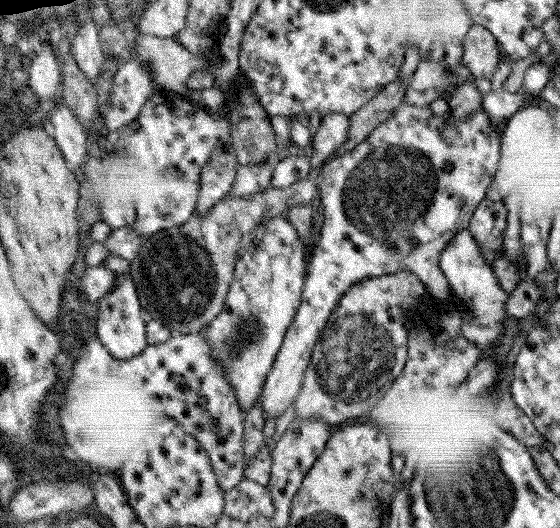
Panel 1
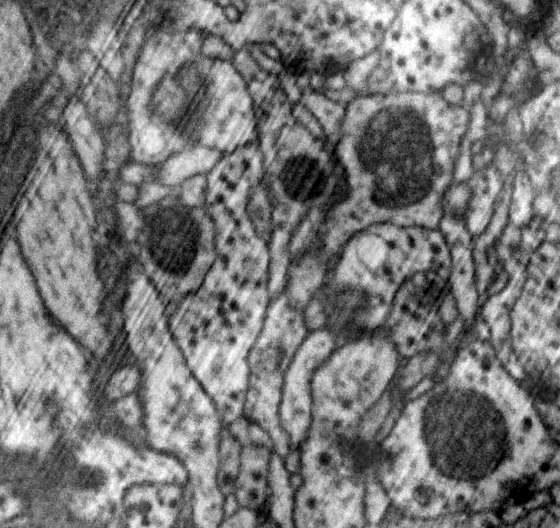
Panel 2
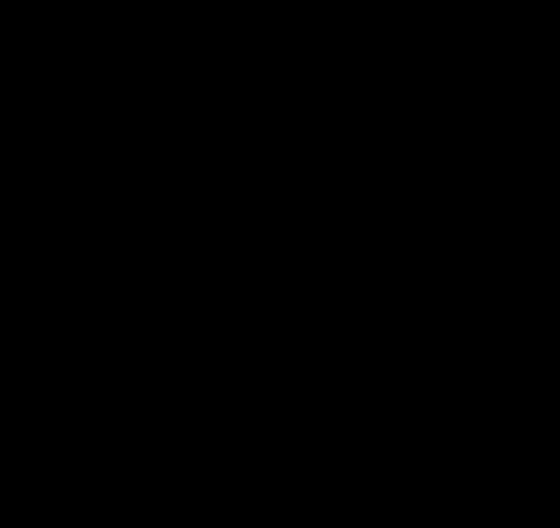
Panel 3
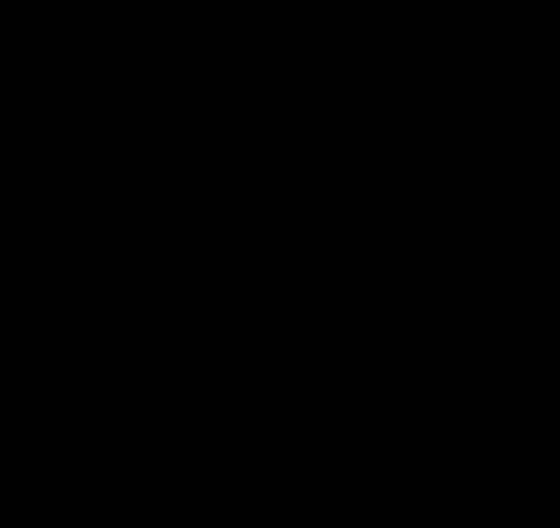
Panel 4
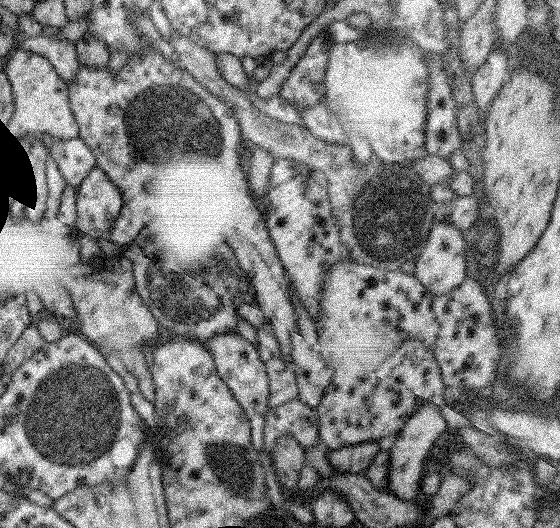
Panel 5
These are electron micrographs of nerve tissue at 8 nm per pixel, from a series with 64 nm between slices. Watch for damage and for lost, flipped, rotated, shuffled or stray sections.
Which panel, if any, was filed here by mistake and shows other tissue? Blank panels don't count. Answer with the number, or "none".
none

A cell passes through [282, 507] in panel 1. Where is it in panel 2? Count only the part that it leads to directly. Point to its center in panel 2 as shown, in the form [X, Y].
[298, 392]

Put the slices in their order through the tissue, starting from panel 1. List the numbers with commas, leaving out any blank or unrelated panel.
1, 5, 2

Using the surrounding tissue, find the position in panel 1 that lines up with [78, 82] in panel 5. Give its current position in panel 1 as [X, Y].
[482, 140]

